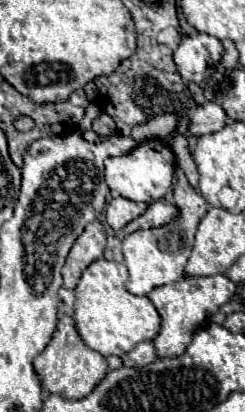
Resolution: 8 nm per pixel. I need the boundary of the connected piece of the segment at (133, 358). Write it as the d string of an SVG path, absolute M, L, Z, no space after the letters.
M141 341L133 351L129 351L129 355L123 357L123 365L125 367L141 367L141 365L153 363L153 359L159 359L157 351L153 347L153 341Z

